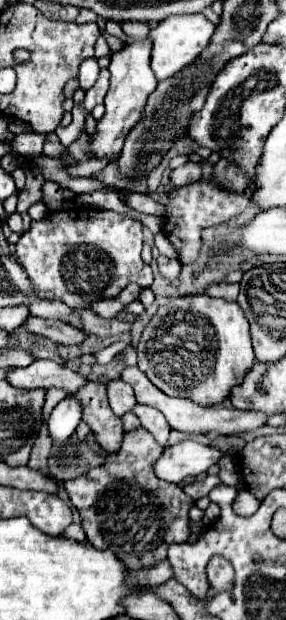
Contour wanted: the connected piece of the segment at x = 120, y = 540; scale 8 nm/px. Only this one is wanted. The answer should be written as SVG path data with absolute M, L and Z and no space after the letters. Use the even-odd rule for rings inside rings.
M148 430L126 432L120 452L108 454L104 466L64 484L72 506L80 512L88 542L98 550L112 550L132 574L164 560L170 544L186 542L190 536L188 510L194 500L184 494L182 486L156 478L152 470L162 450Z

